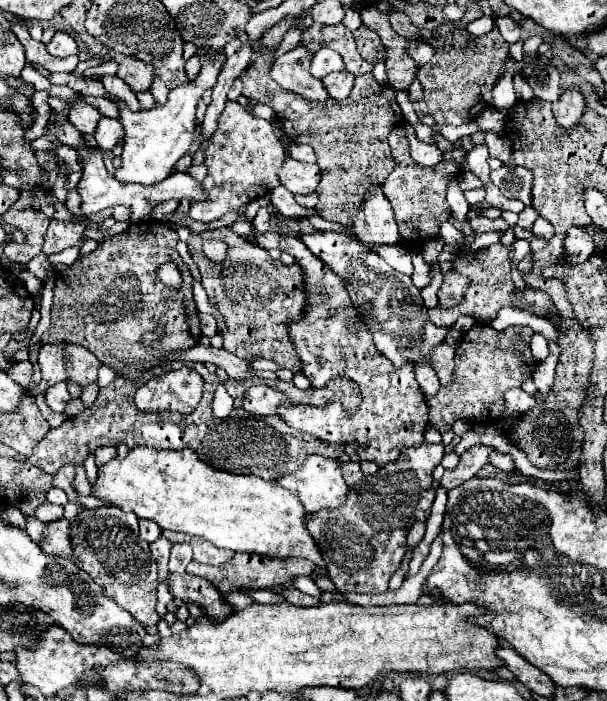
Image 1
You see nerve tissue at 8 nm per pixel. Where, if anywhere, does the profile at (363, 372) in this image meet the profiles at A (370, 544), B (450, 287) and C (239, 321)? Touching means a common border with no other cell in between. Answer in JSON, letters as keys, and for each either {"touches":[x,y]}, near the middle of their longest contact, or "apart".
{"A":{"touches":[400,453]},"B":"apart","C":{"touches":[298,316]}}

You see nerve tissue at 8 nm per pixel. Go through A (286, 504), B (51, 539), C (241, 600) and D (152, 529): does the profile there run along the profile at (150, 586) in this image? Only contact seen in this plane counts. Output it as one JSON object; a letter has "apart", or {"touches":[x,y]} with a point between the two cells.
{"A":{"touches":[125,511]},"B":{"touches":[69,541]},"C":"apart","D":{"touches":[139,533]}}

